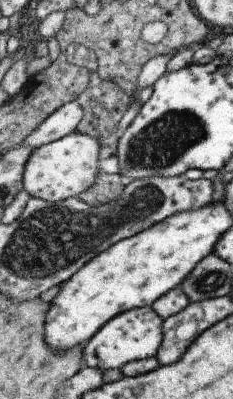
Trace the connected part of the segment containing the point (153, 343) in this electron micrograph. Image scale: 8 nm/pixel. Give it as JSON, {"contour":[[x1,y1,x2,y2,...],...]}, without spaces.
{"contour":[[151,305,134,308,112,318,97,334,93,336,89,344,85,346,84,358,87,366,104,370,118,368,127,363,151,358,157,354,161,342,163,342,164,320]]}

